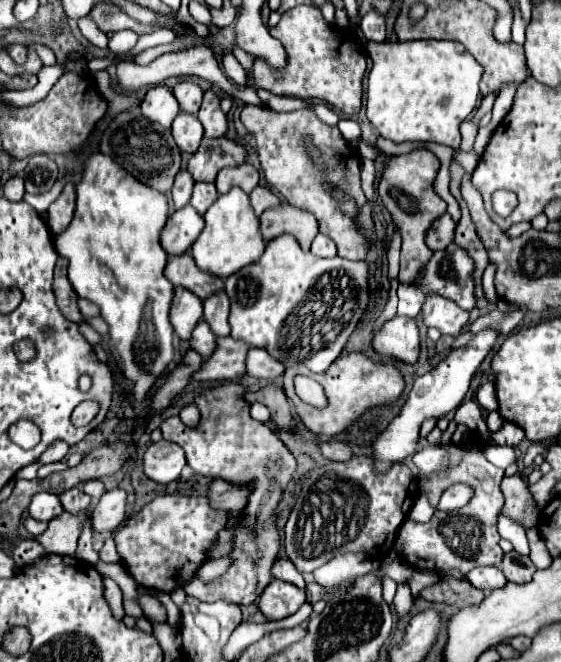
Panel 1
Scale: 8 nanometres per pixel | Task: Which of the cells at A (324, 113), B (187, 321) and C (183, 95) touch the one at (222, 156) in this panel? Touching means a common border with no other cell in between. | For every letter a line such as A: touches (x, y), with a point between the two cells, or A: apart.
A: apart
B: apart
C: apart

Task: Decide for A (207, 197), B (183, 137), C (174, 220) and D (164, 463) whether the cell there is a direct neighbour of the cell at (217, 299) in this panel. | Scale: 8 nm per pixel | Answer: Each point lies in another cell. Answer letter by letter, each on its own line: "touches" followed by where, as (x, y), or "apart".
A: apart
B: apart
C: apart
D: apart

